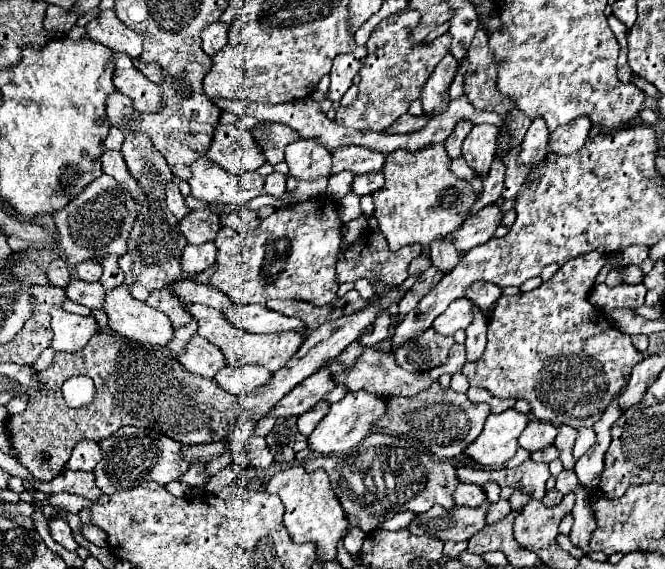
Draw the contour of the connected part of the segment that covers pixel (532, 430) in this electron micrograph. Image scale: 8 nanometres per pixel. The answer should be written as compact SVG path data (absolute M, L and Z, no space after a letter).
M531 420L523 434L519 436L519 446L525 448L527 452L535 452L535 450L543 450L547 446L553 444L557 436L557 428L551 422L539 422L539 420Z

